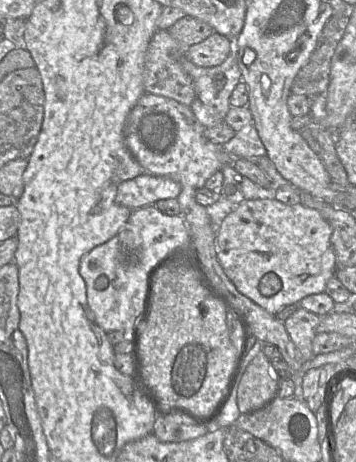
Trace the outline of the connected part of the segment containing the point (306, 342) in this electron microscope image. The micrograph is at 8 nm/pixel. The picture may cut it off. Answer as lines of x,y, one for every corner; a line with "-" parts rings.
299,307
290,317
284,321
284,326
300,353
300,363
311,360
315,354
312,342
316,336
316,327
321,317
313,312

